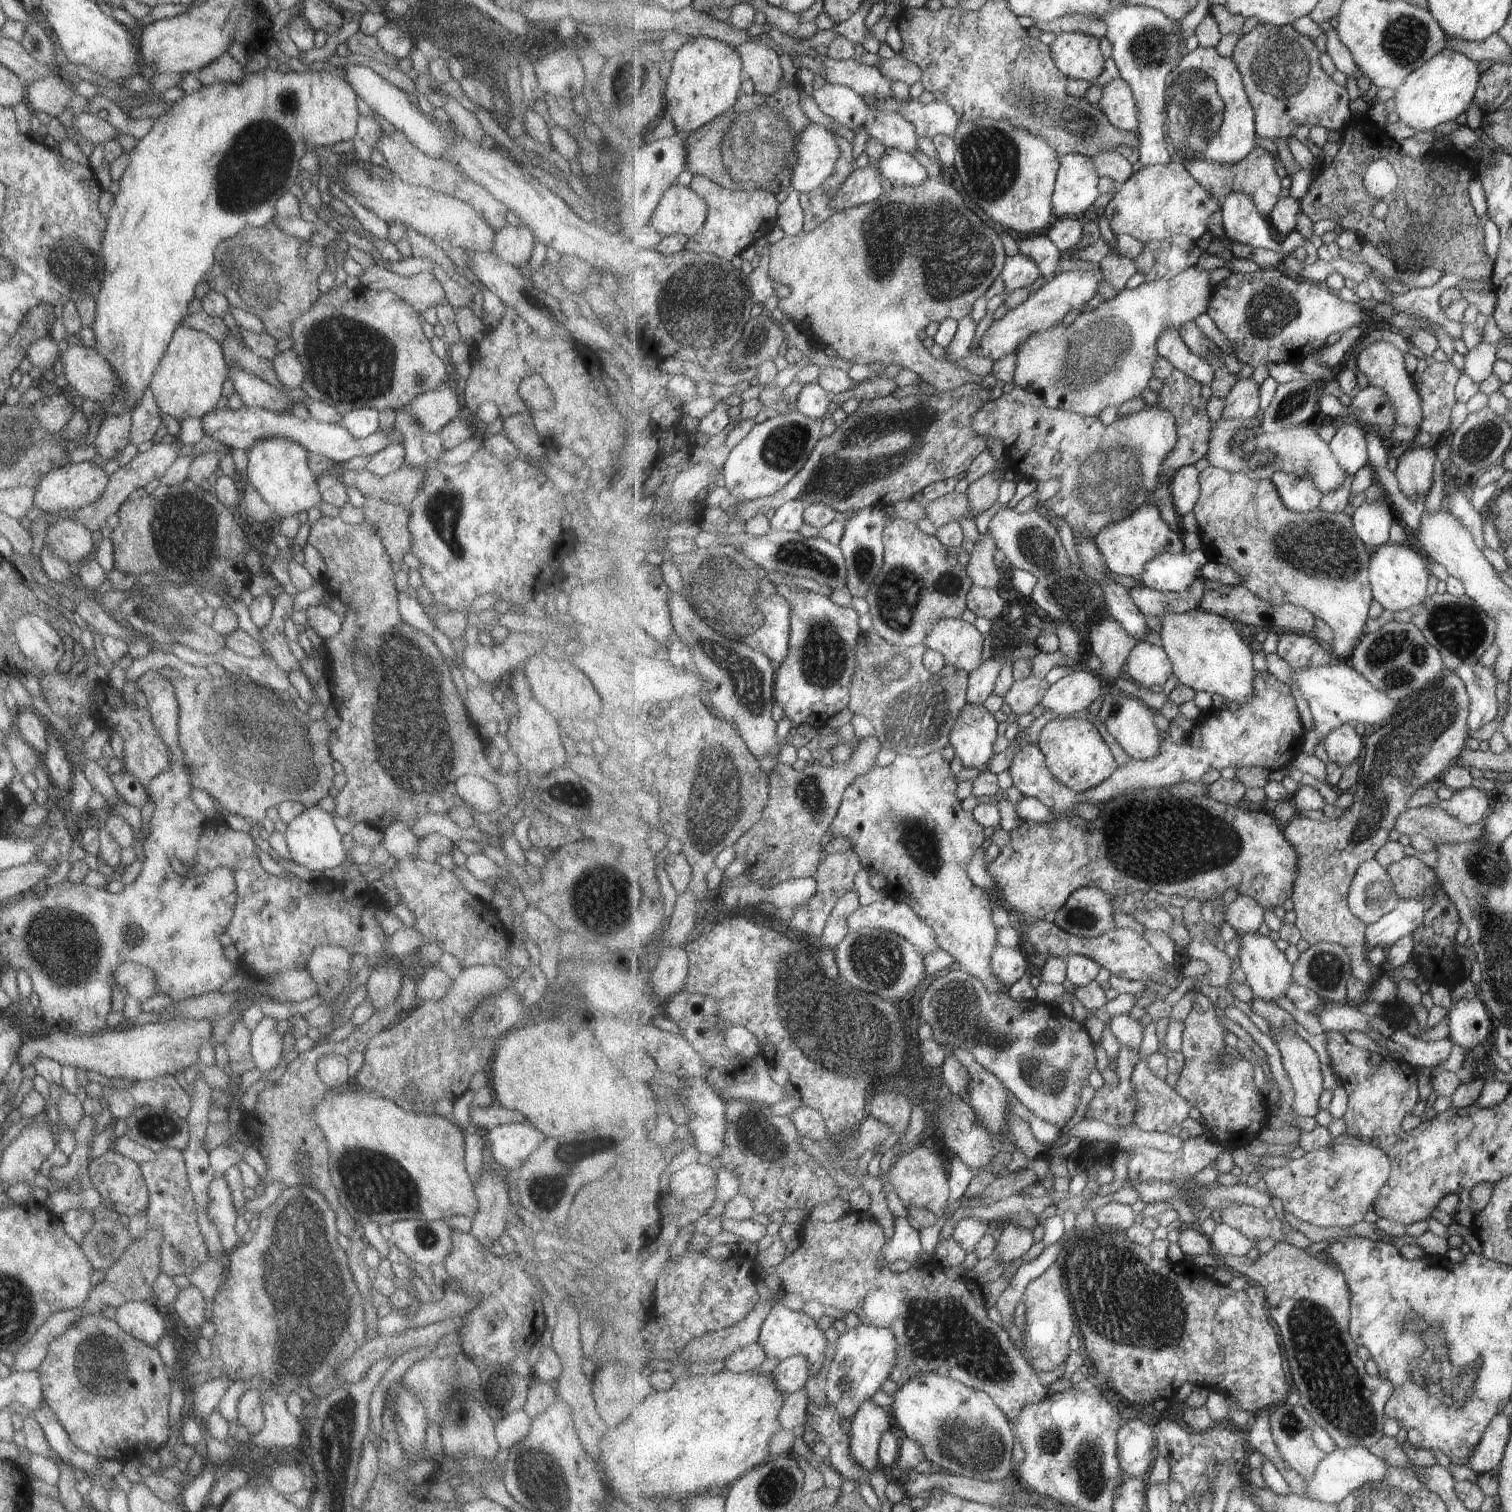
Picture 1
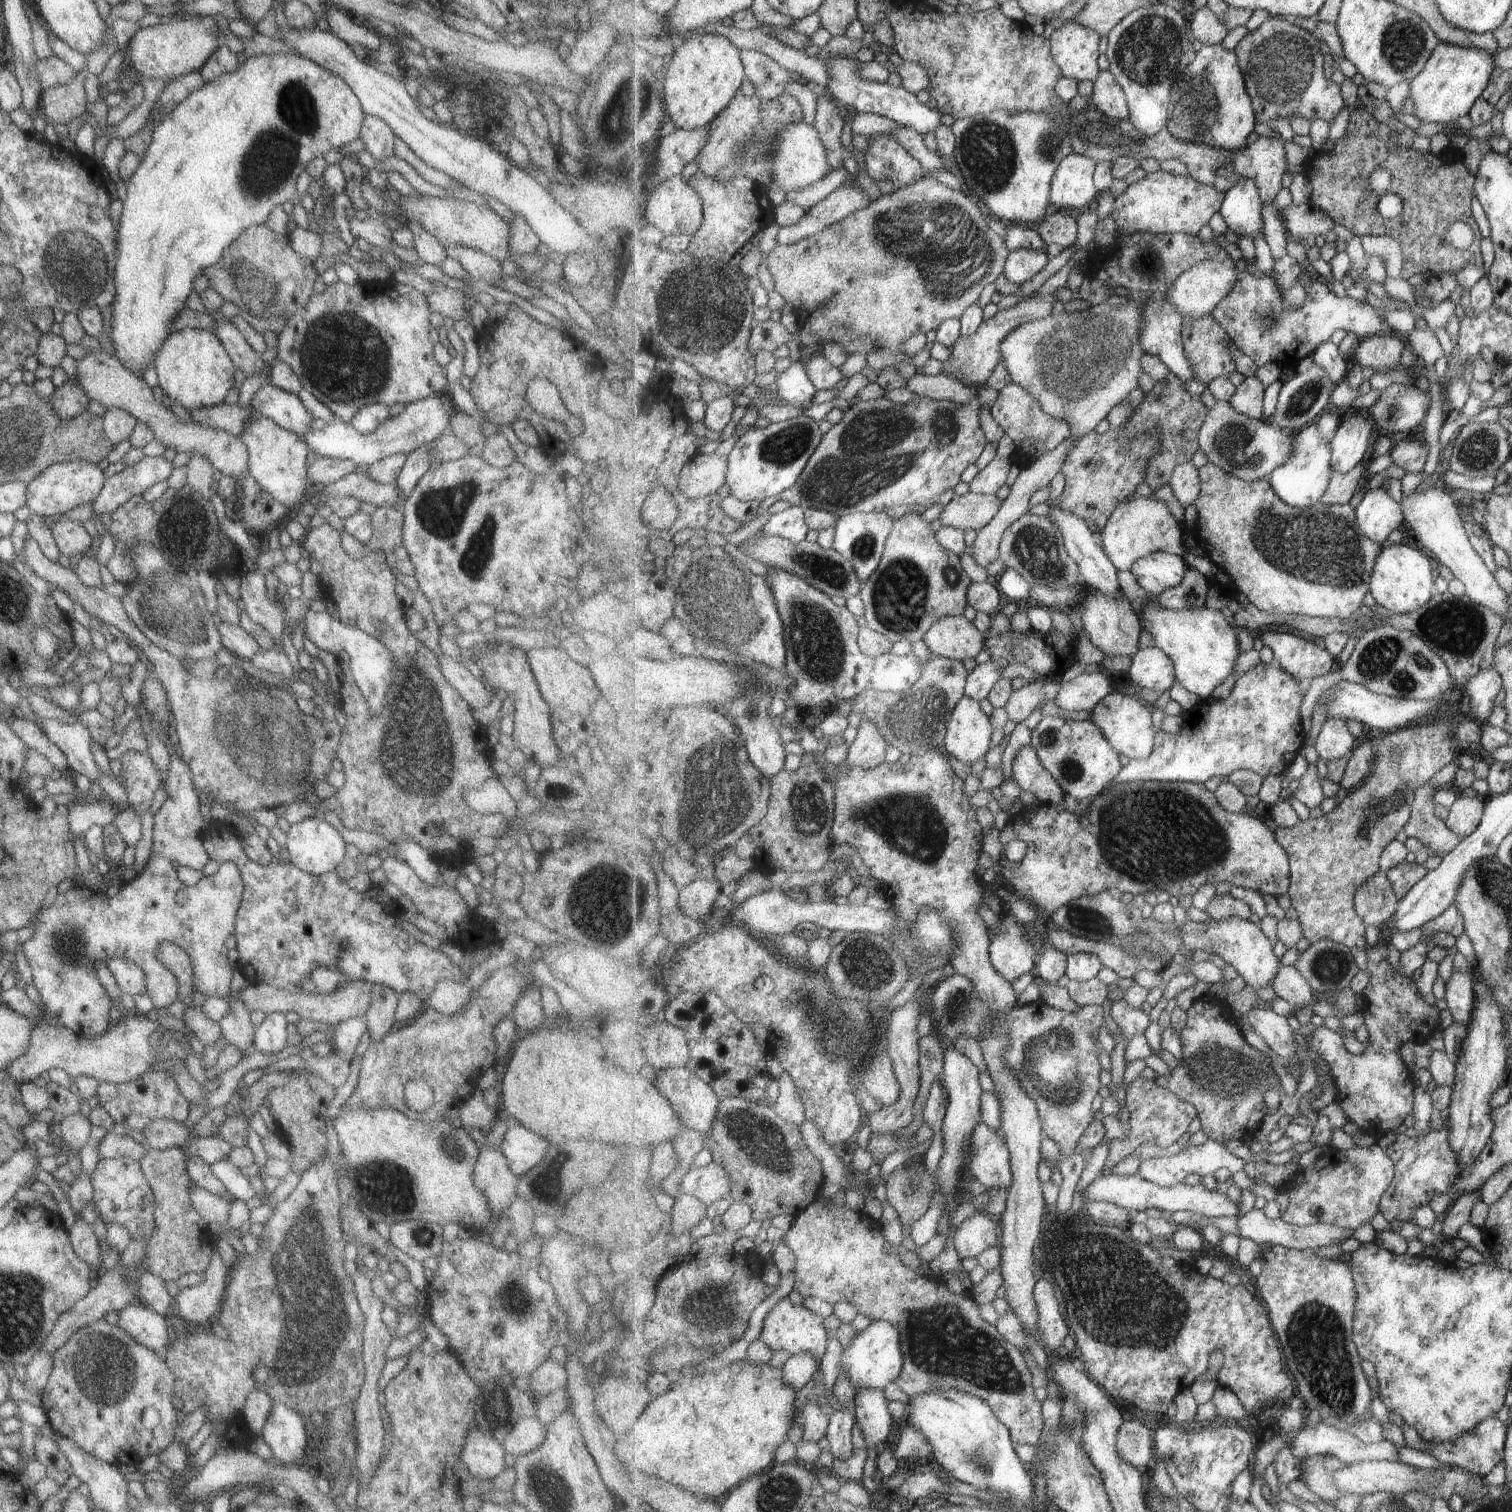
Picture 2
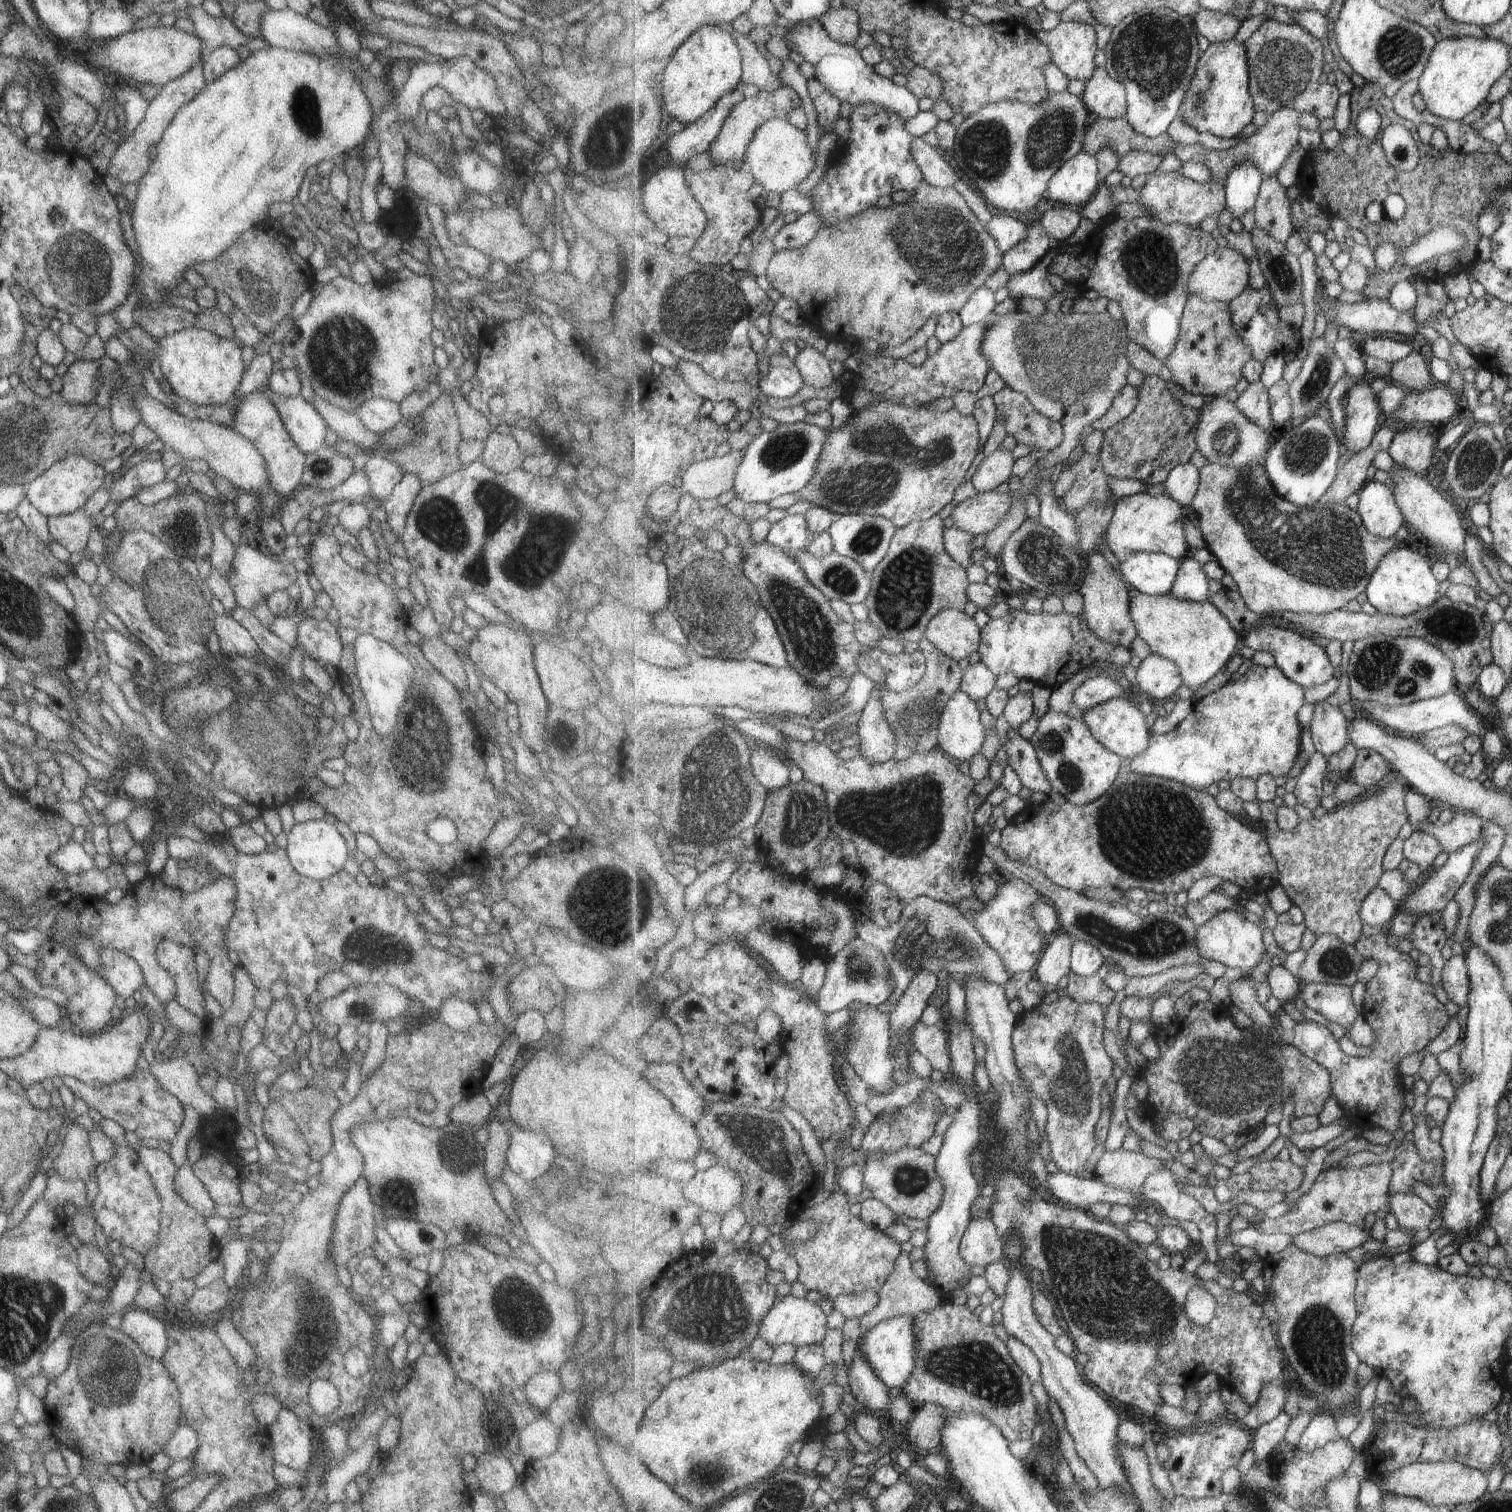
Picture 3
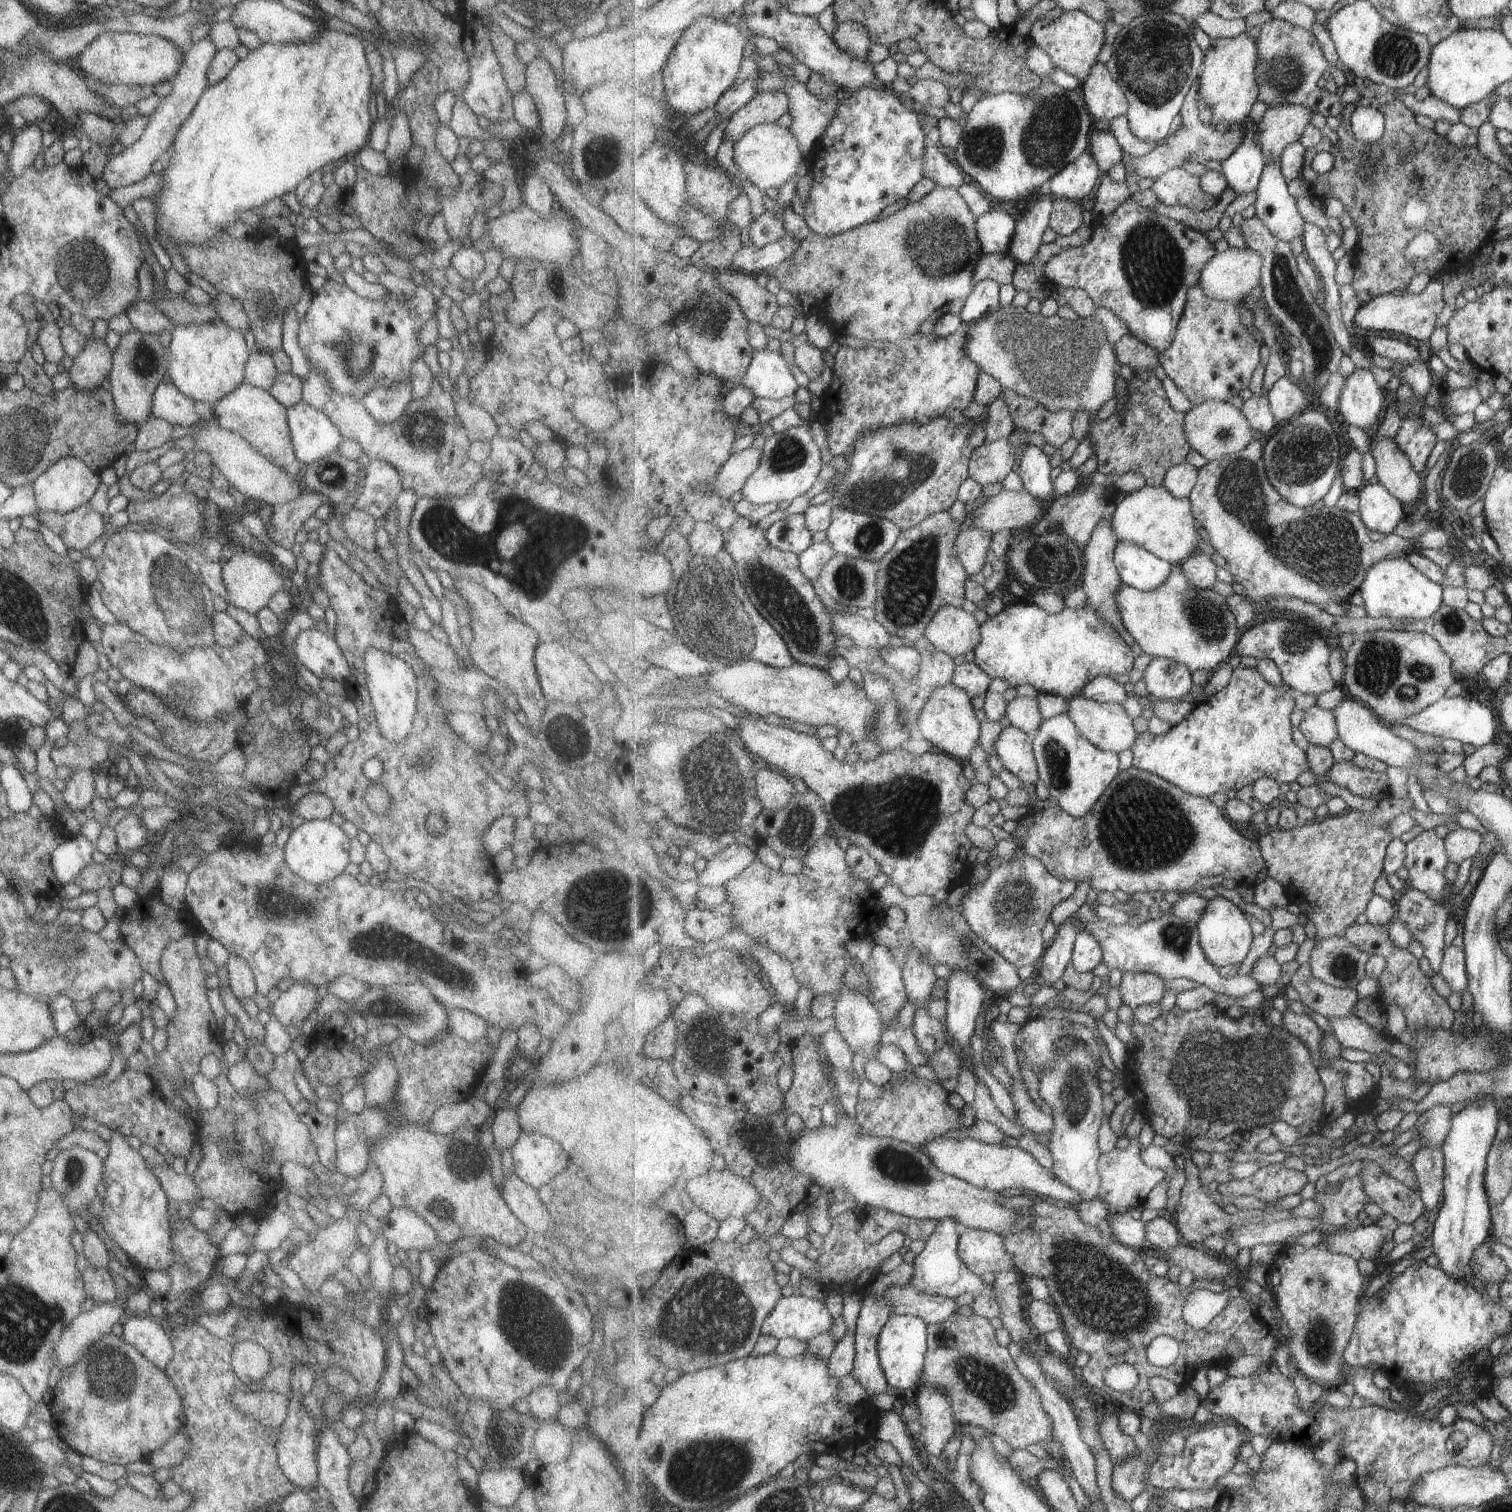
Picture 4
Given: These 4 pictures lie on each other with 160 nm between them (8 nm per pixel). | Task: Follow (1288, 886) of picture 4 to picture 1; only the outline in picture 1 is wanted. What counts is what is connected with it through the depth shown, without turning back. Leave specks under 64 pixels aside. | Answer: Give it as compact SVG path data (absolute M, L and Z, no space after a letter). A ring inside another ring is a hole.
M1447 672L1443 677L1443 688L1431 690L1431 698L1413 699L1403 706L1401 712L1385 726L1375 729L1365 740L1363 756L1360 760L1362 770L1359 782L1353 792L1353 804L1338 819L1323 818L1321 821L1304 818L1301 814L1284 827L1285 836L1294 846L1301 861L1298 862L1298 875L1295 881L1292 903L1297 919L1296 925L1302 932L1302 938L1310 945L1322 942L1339 943L1352 957L1354 976L1373 986L1377 978L1376 968L1367 959L1371 949L1366 939L1368 924L1351 912L1348 899L1350 886L1354 883L1359 867L1372 861L1389 840L1389 834L1396 828L1401 816L1411 807L1415 792L1423 787L1440 782L1445 772L1458 763L1467 748L1466 738L1471 732L1468 724L1470 718L1470 694L1466 684L1457 673Z

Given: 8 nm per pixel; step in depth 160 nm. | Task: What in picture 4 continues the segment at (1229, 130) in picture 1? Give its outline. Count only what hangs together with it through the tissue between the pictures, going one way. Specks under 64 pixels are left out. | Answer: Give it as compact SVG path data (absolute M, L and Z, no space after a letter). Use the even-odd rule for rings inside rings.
M1249 34L1213 39L1211 48L1206 51L1203 73L1198 79L1199 94L1204 105L1199 114L1200 120L1222 130L1248 123L1251 108L1260 94L1258 65L1258 42Z

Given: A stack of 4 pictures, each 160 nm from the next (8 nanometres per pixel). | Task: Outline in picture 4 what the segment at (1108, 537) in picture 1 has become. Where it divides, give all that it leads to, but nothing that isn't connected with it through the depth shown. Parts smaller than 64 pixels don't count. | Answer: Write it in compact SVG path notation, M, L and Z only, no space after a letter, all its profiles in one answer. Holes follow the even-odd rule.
M1145 486L1127 495L1119 504L1111 520L1119 542L1133 542L1171 564L1181 565L1198 551L1201 540L1200 522L1195 518L1189 497L1178 498L1165 486Z

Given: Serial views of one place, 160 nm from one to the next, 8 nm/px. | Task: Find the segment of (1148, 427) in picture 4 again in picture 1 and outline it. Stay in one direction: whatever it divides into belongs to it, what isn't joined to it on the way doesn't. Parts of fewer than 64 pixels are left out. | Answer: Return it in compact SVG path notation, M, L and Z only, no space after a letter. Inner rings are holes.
M1175 369L1171 376L1163 381L1163 389L1158 392L1156 402L1151 405L1174 413L1179 428L1178 443L1162 466L1161 485L1169 486L1172 476L1180 468L1199 462L1208 453L1211 431L1213 431L1215 422L1211 421L1211 418L1205 414L1206 402L1201 396L1201 388L1203 388L1203 384L1197 379L1192 379L1187 373Z

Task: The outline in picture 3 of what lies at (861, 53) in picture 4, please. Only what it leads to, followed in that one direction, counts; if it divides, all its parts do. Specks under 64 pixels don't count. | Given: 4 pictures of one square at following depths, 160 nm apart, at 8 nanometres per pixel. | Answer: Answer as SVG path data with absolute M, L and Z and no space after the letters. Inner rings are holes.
M849 6L831 8L819 20L831 39L840 44L854 46L862 32L859 14Z

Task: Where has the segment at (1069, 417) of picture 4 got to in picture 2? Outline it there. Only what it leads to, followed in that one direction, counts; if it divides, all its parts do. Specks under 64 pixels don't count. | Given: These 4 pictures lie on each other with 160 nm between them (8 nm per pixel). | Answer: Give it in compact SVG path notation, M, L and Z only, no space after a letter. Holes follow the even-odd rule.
M1016 383L1009 384L998 391L998 397L990 410L995 421L1004 429L1004 433L1014 442L1015 452L1025 456L1027 462L1035 463L1047 452L1058 448L1071 435L1070 425L1066 421L1047 415L1042 410L1042 405L1031 396L1030 392Z

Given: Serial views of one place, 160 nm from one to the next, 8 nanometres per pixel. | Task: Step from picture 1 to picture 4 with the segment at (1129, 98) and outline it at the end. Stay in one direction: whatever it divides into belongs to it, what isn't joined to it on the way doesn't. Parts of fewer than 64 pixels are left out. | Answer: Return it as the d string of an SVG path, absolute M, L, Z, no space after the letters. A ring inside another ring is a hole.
M1103 63L1098 64L1092 69L1091 75L1083 82L1083 98L1086 101L1088 110L1093 117L1098 120L1118 119L1121 116L1127 115L1130 108L1130 101L1127 99L1126 90L1118 84L1118 81L1112 76L1110 69Z

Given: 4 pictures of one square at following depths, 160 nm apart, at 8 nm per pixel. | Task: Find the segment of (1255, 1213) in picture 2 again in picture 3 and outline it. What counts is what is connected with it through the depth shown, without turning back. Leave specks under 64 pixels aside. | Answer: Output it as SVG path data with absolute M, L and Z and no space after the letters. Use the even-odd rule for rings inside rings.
M1345 1222L1327 1224L1322 1228L1293 1235L1297 1248L1316 1256L1342 1254L1363 1246L1371 1234L1360 1225L1349 1225Z

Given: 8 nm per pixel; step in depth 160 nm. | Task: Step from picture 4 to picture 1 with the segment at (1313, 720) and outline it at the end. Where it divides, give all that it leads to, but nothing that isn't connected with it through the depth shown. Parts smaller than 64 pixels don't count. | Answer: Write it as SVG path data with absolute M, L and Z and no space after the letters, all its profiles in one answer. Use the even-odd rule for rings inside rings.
M1345 723L1336 728L1324 738L1324 745L1329 753L1330 760L1348 767L1363 756L1363 738L1355 732L1352 723Z

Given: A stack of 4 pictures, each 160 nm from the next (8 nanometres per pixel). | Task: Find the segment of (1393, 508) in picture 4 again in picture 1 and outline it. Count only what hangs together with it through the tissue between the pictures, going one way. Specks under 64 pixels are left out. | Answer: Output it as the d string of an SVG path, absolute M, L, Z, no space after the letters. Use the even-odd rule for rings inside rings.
M1367 501L1351 512L1355 530L1373 551L1389 543L1393 522L1398 517L1389 502Z

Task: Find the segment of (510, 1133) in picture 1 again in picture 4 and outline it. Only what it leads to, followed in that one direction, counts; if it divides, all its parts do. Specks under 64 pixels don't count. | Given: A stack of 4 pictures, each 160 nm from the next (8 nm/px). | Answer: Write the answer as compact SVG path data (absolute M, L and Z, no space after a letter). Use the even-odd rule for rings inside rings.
M519 1134L509 1152L512 1174L535 1190L548 1184L567 1166L567 1156L561 1146L544 1135Z

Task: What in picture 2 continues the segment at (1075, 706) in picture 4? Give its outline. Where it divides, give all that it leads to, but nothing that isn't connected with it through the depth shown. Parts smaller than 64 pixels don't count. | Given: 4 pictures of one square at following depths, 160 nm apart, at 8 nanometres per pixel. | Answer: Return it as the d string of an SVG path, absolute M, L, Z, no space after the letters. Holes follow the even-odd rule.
M1115 691L1102 701L1091 713L1091 720L1114 746L1115 751L1131 759L1147 759L1156 746L1155 726L1151 718L1152 706L1147 701L1136 699L1128 692Z

